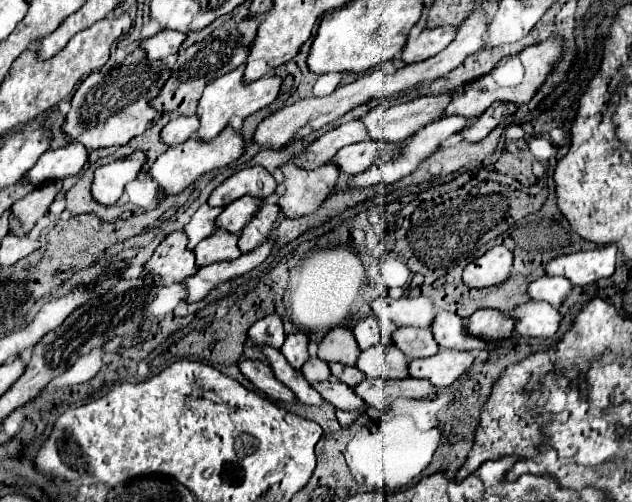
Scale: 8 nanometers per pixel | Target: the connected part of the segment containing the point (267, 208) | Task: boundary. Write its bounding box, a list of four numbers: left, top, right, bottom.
[238,203,280,253]

